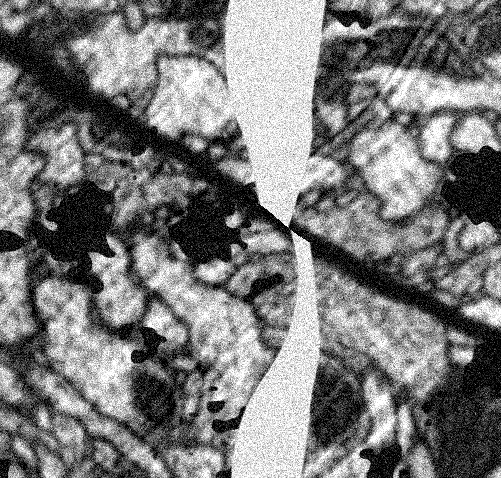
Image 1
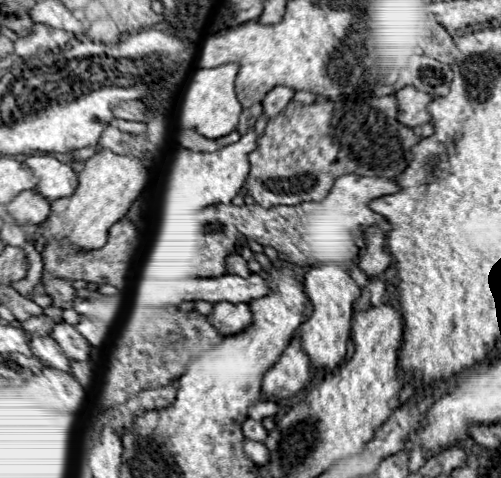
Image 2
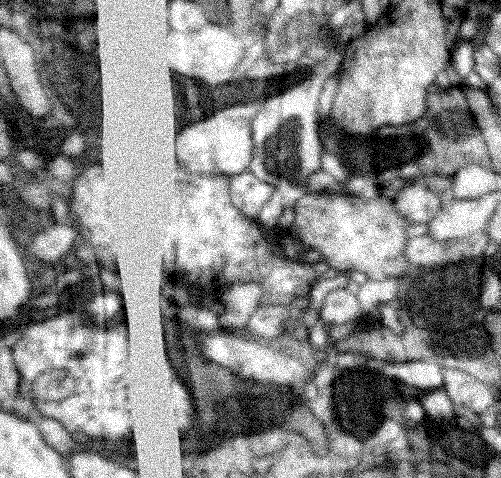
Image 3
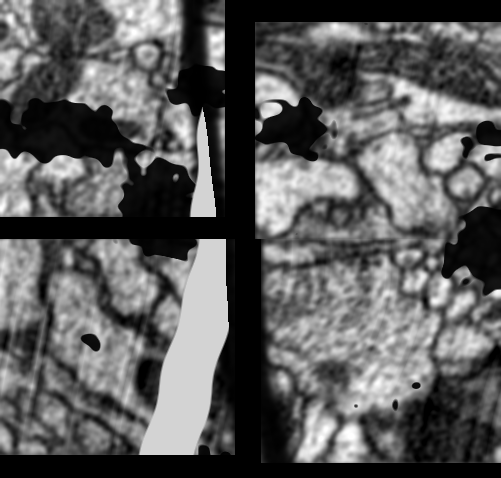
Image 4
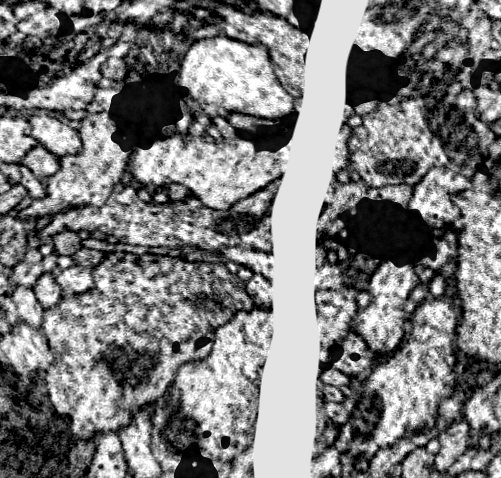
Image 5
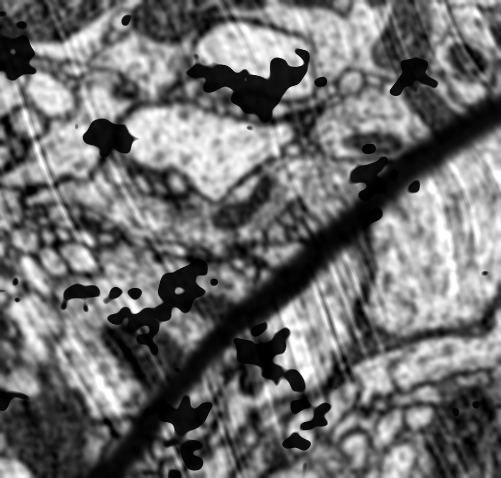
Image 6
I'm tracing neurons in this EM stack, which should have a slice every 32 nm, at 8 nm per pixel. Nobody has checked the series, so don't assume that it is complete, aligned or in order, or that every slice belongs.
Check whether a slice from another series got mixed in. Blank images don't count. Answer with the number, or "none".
3

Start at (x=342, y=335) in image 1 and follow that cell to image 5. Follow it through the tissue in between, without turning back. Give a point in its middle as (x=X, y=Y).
(x=118, y=344)

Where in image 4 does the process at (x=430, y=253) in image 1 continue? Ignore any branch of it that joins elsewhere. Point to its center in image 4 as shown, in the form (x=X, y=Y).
(x=430, y=242)

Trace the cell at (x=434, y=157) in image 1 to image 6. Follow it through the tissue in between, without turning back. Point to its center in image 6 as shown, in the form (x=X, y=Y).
(x=49, y=96)

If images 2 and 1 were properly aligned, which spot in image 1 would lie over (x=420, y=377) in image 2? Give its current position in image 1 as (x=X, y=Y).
(x=23, y=345)

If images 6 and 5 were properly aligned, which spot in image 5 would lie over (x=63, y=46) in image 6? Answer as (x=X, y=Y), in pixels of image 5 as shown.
(x=55, y=94)

